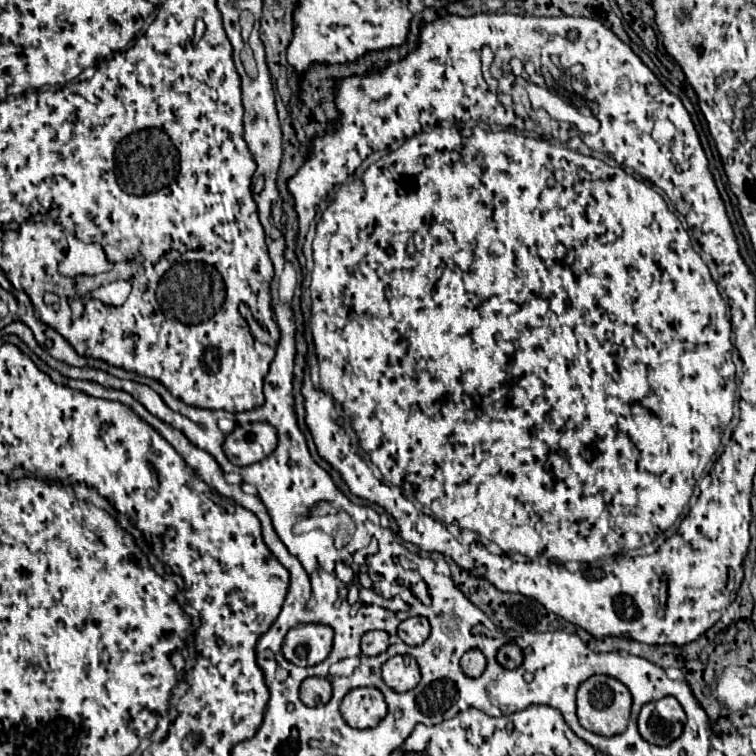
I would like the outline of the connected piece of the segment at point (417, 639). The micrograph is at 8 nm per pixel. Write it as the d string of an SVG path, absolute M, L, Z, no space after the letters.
M416 616L416 618L408 618L404 622L400 622L398 626L398 638L402 642L406 642L408 646L418 646L422 644L426 638L430 636L430 624L426 618Z

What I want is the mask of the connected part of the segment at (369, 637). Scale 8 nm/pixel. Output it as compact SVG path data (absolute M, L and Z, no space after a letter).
M372 630L362 636L362 652L366 656L378 656L388 648L388 634L382 630Z

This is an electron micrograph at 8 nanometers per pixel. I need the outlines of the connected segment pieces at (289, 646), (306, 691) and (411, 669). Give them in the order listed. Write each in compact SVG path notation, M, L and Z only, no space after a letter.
M304 624L292 628L284 642L282 654L296 666L314 666L322 662L332 650L334 630L324 624Z
M306 678L300 686L300 700L306 706L320 706L326 704L332 696L332 684L326 678Z
M392 656L382 666L382 678L394 692L408 692L420 682L420 670L410 656Z

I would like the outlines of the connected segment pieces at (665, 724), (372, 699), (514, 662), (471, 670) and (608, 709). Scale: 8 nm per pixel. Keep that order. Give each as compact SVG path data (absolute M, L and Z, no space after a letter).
M672 696L648 702L638 716L640 736L656 746L672 744L682 734L684 724L686 724L686 714L680 702Z
M354 688L342 700L342 716L352 728L372 728L386 716L386 702L376 688Z
M504 644L500 650L498 650L498 662L500 666L508 668L508 670L514 670L522 664L522 650L516 646L516 644Z
M468 650L462 660L460 660L460 666L462 666L462 672L468 676L468 678L478 678L484 668L486 668L486 658L480 650Z
M592 676L578 688L578 720L580 724L602 736L616 736L622 734L628 726L630 718L630 706L632 706L632 694L630 690L610 676Z

